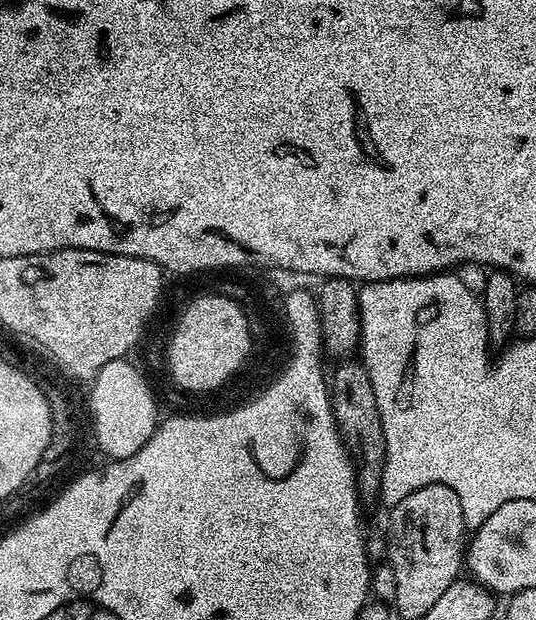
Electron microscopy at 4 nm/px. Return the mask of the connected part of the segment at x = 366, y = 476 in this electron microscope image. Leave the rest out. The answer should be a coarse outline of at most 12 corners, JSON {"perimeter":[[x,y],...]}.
{"perimeter":[[365,362],[332,371],[330,404],[363,496],[379,494],[384,425]]}

